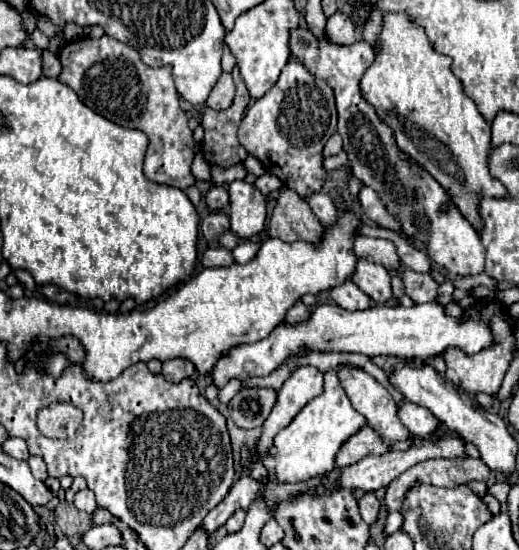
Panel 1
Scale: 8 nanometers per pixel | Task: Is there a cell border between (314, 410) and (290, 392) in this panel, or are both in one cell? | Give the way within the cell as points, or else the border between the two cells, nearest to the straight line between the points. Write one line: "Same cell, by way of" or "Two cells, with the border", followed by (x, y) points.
Two cells, with the border (271, 446), (276, 434), (282, 428), (288, 426), (294, 419), (294, 416), (312, 398), (316, 398), (316, 396), (323, 392), (324, 373)

